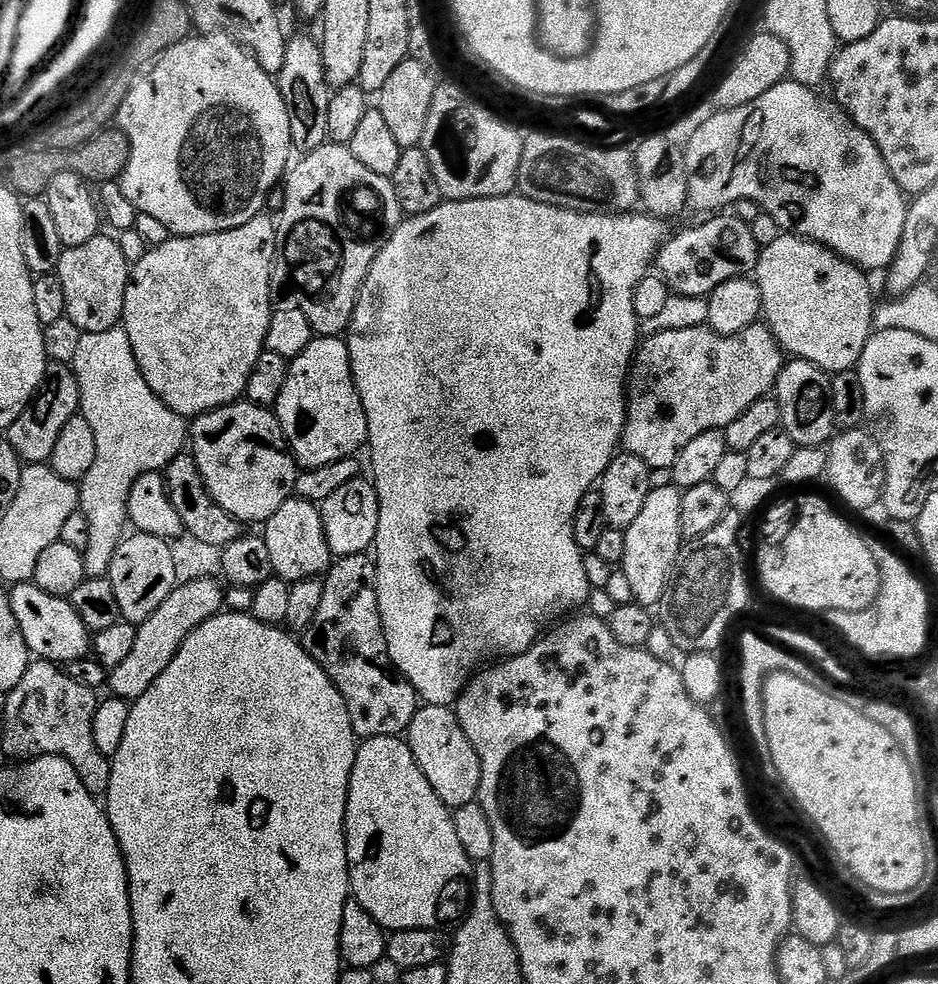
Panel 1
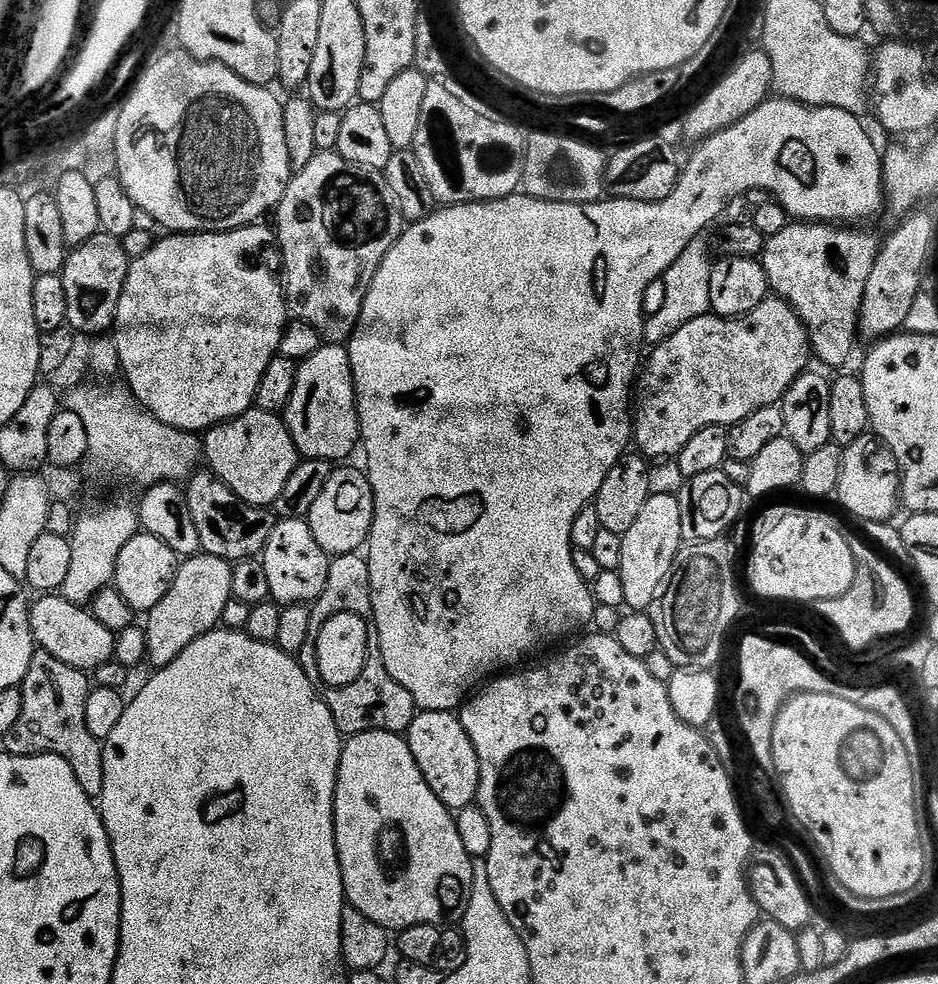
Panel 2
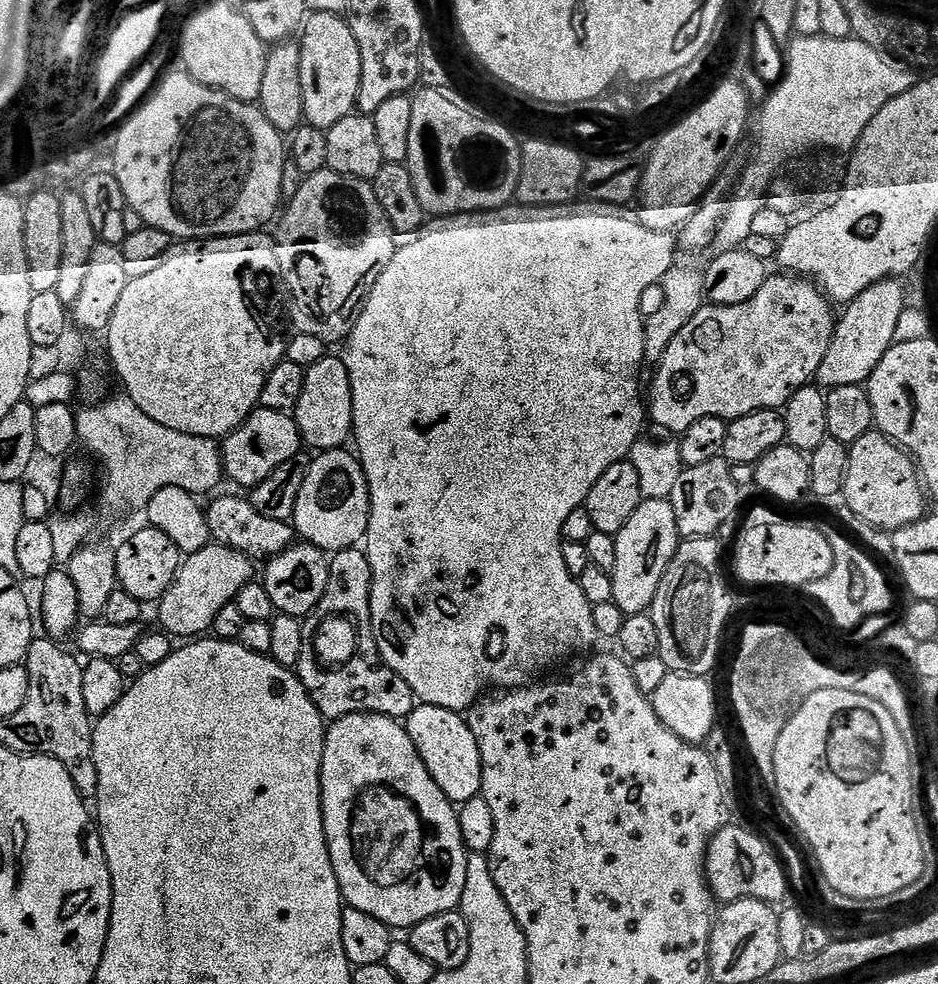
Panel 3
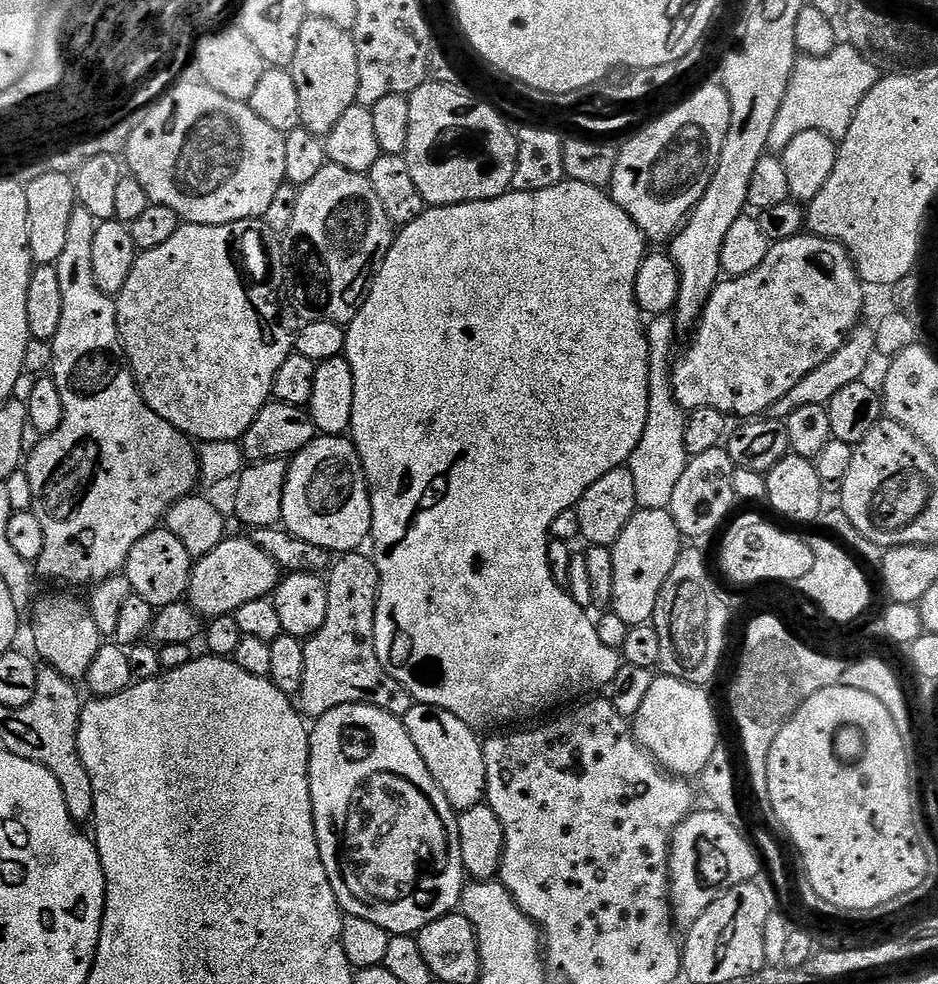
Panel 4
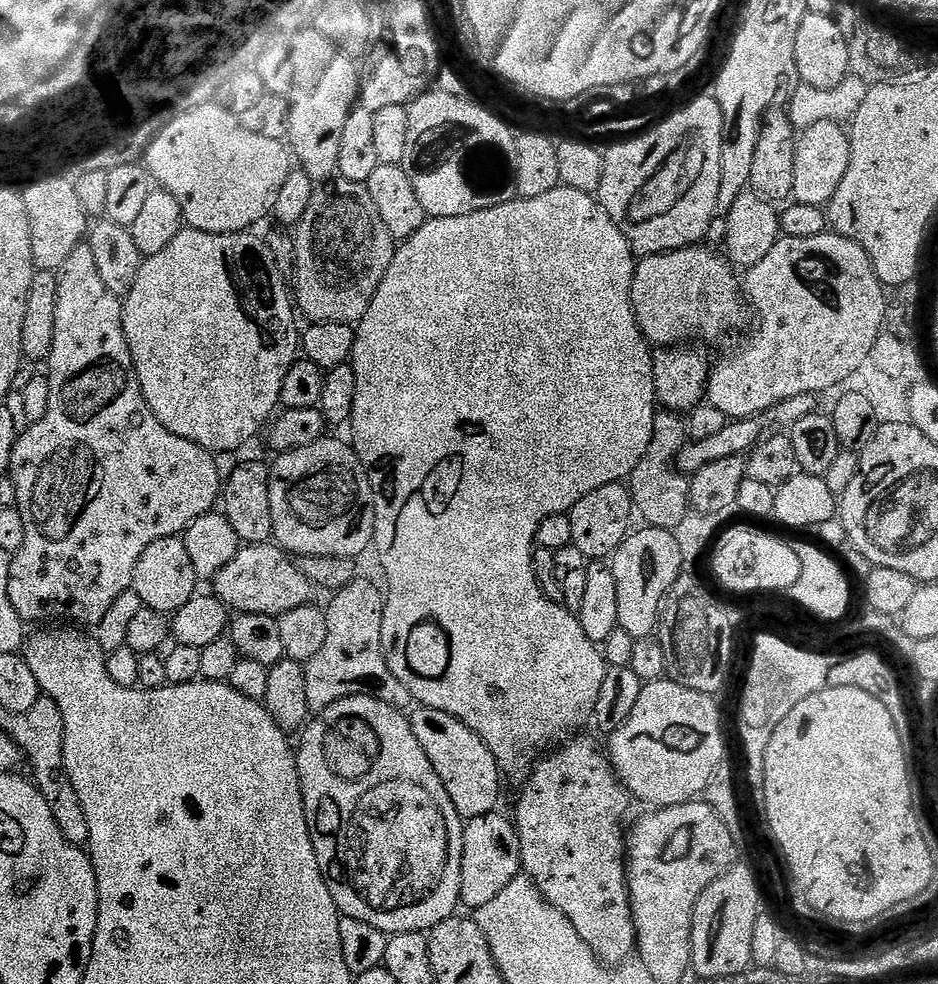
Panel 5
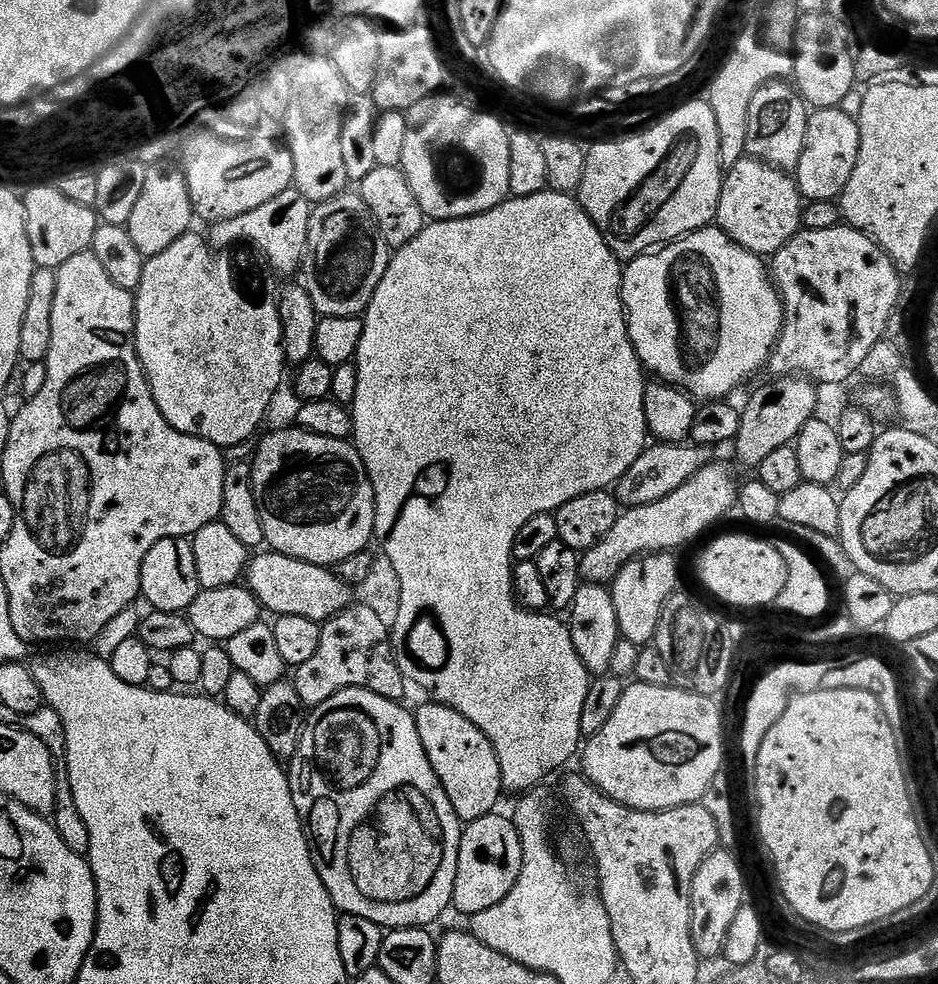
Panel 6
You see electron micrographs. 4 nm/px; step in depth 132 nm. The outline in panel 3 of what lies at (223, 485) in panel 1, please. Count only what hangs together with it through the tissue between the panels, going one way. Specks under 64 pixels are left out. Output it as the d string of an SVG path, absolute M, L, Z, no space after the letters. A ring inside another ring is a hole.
M257 407L241 428L236 428L229 436L223 437L224 471L228 480L232 479L245 490L251 490L270 478L270 474L274 474L278 466L282 466L287 460L297 459L301 455L300 448L302 449L300 431L289 413Z

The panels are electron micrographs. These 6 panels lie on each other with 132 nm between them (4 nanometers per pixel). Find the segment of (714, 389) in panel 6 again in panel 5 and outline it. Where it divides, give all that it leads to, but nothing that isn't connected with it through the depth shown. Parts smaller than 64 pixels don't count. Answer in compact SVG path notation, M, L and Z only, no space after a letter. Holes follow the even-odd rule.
M693 246L691 248L679 248L676 252L663 252L660 256L645 256L637 263L636 273L632 279L632 309L636 312L636 321L640 327L640 333L644 335L645 340L652 346L680 346L685 342L700 342L696 340L705 340L712 344L715 340L723 338L727 332L732 332L740 324L740 300L742 304L742 284L732 271L733 265L719 251L711 252L705 246Z

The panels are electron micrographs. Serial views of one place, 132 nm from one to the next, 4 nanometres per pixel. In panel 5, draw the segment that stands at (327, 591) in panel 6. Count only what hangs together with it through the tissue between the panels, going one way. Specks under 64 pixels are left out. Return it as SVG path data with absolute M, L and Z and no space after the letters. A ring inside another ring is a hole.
M275 543L250 544L241 547L239 554L214 578L214 594L233 613L266 614L280 617L304 604L312 604L314 585L303 573L299 563Z

